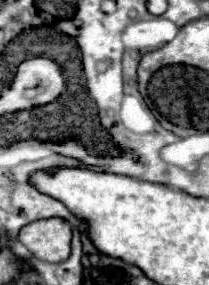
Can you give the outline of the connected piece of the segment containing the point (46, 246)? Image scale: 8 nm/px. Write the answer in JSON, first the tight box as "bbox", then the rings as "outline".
{"bbox":[20,218,72,262],"outline":[[[46,218],[26,224],[20,230],[20,240],[30,254],[44,262],[62,262],[70,256],[72,226],[62,218]]]}

